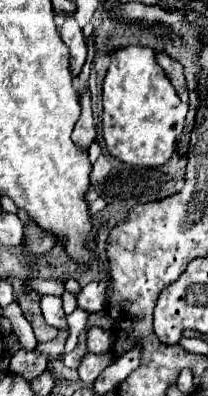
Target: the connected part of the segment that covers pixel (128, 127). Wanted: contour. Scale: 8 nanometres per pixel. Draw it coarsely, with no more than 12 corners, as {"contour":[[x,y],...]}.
{"contour":[[151,48],[115,52],[103,80],[111,156],[165,164],[185,128]]}

